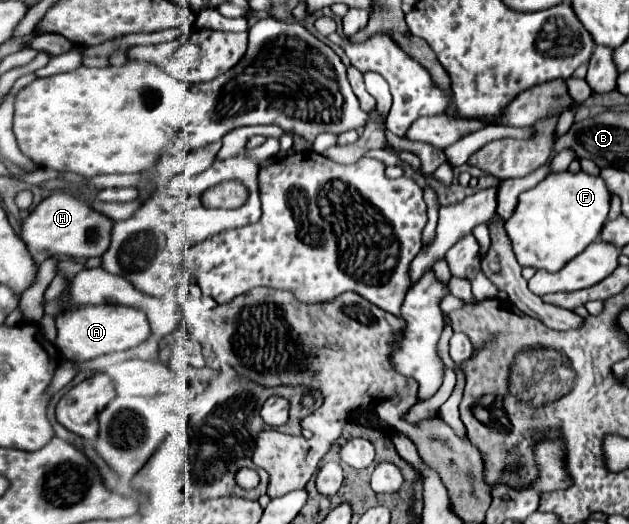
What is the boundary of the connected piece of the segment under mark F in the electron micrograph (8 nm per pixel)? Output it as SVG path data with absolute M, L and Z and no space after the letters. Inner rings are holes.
M583 170L577 174L549 174L535 188L525 190L519 196L513 216L503 224L517 262L523 268L559 272L571 258L599 238L609 214L609 200L611 194L603 178L589 176Z

